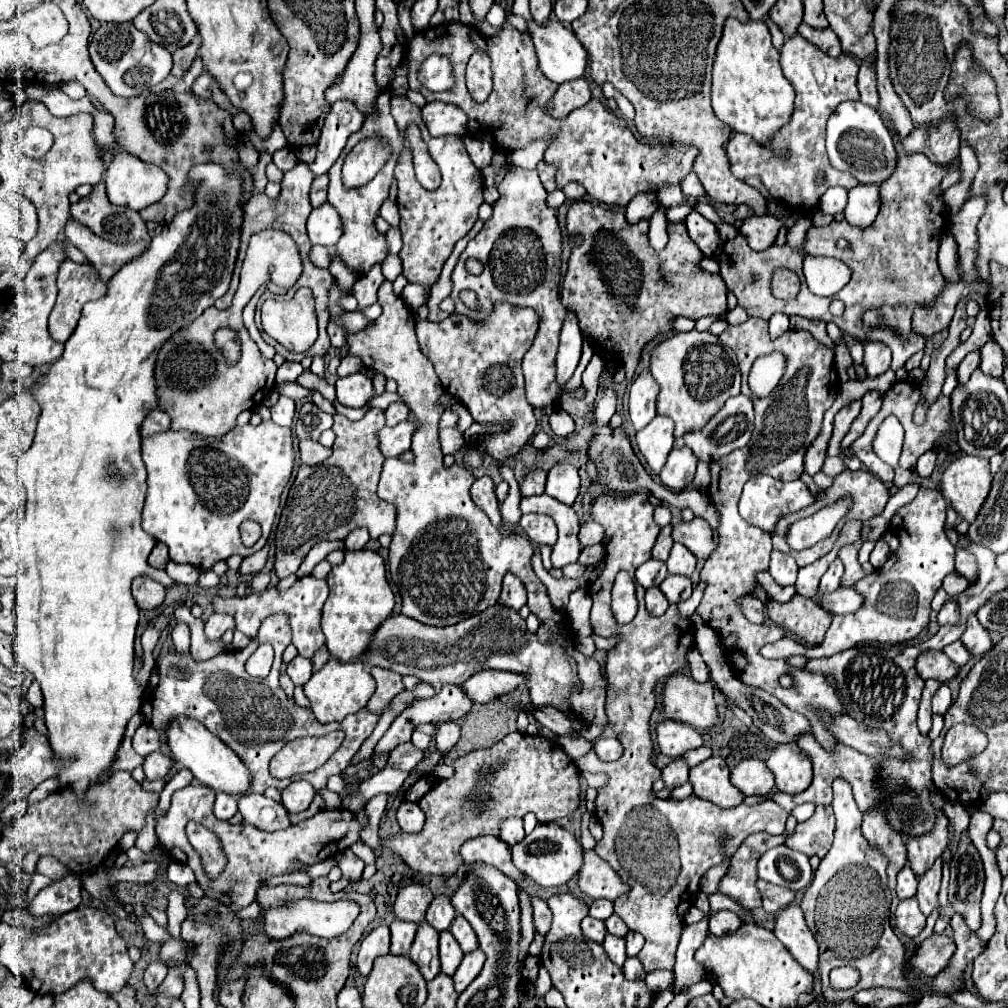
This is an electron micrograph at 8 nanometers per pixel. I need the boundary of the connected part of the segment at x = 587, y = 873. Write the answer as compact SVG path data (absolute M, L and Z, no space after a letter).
M584 851L584 865L578 873L578 887L592 899L602 897L610 901L628 891L628 887L620 881L610 863L598 857L594 851Z

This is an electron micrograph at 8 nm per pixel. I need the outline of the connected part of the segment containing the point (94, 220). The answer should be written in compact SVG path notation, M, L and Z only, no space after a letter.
M102 181L92 187L92 193L88 197L84 197L78 203L70 205L70 219L78 221L80 225L88 227L94 235L98 235L98 237L102 237L106 241L112 241L112 243L136 243L136 241L150 243L146 223L140 219L140 215L136 211L132 211L132 209L112 205L108 201L106 193L104 193L104 183Z

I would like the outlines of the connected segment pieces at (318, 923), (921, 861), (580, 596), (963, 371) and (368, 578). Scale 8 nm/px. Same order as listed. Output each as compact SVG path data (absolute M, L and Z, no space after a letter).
M302 899L302 901L290 903L286 907L268 909L266 911L266 933L272 939L284 939L284 937L288 937L292 933L298 933L298 931L306 931L310 935L320 935L320 937L336 937L352 925L352 921L358 917L358 911L360 911L360 907L354 901L320 903L320 901Z
M934 809L936 813L936 823L928 833L922 835L908 835L906 837L906 849L908 849L908 861L912 871L920 877L930 865L942 855L946 847L946 837L948 837L948 819L944 811Z
M576 589L570 593L570 603L566 607L566 613L570 619L570 627L576 635L586 637L592 633L592 627L588 621L590 607L592 607L592 599L590 599L590 593L586 589Z
M974 351L960 363L960 367L956 369L958 371L958 385L964 385L968 379L970 379L970 375L972 375L972 371L977 369L980 363L980 351Z
M370 549L344 551L344 561L334 565L328 573L330 595L322 609L322 631L326 635L326 647L340 661L350 661L364 653L370 635L376 625L384 621L394 607L394 593L386 579L384 559Z

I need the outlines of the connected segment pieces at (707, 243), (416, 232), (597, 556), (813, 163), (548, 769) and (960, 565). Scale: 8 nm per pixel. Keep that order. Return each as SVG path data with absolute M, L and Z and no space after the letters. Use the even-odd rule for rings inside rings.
M698 211L688 213L688 217L684 219L690 237L694 239L694 243L700 247L700 251L706 257L718 259L722 253L722 239L714 227L714 223L710 223L708 219L704 219Z
M392 97L392 117L400 131L408 129L410 123L418 125L422 131L422 139L428 145L430 157L438 163L441 173L441 184L436 191L424 189L414 175L412 155L406 149L396 165L396 179L398 179L398 209L400 209L400 231L404 247L400 251L402 259L402 275L410 283L436 283L442 271L444 261L450 257L458 239L462 239L478 219L478 207L482 205L482 173L470 161L466 147L460 137L446 135L446 137L432 137L422 121L420 107L412 105L406 97Z
M601 543L588 546L581 551L580 557L578 558L578 563L589 566L596 564L604 558L605 551Z
M800 35L786 39L780 51L780 65L782 65L784 77L796 89L796 105L790 121L776 131L772 141L764 145L752 139L750 135L736 133L728 141L726 153L732 165L732 175L736 179L744 181L746 177L758 177L774 199L786 201L786 205L794 209L794 213L804 215L818 207L820 197L828 187L840 185L844 189L852 189L854 185L858 185L856 177L848 173L840 173L830 167L824 139L826 139L826 121L834 113L838 103L846 99L858 99L856 75L860 65L856 63L854 57L848 57L846 53L832 59ZM784 151L788 153L788 157L782 155ZM818 171L824 171L828 175L824 185L818 185L814 181Z
M510 733L504 739L500 739L496 745L488 749L472 751L460 759L454 761L456 773L450 779L440 781L434 785L420 801L418 805L426 813L426 825L420 833L398 833L382 839L382 847L398 853L406 865L420 873L432 873L432 875L452 875L456 869L464 863L458 849L464 841L478 837L478 835L498 835L500 821L504 817L524 817L528 811L536 813L540 823L552 823L556 819L562 819L566 815L572 815L578 807L578 795L580 795L580 775L572 759L564 753L560 745L554 741L548 741L540 735L526 735L526 733Z
M960 537L960 545L956 547L956 573L960 573L962 577L968 579L968 575L972 575L972 581L978 577L978 569L976 569L976 559L972 553L964 551L962 547L968 543L966 537Z

